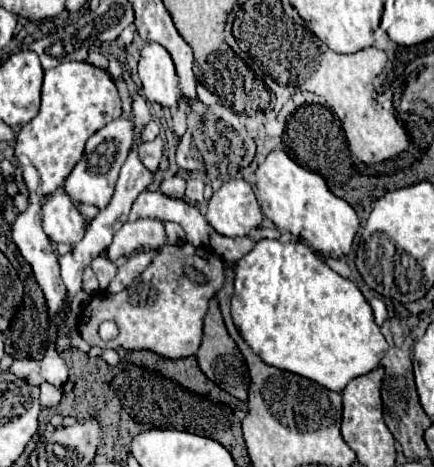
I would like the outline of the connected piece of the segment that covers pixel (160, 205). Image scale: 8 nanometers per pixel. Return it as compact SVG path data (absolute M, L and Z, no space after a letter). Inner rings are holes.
M142 191L132 205L130 221L144 217L180 223L190 245L200 247L208 243L208 221L202 221L202 213L198 211L198 207L184 199L168 197L162 191Z

